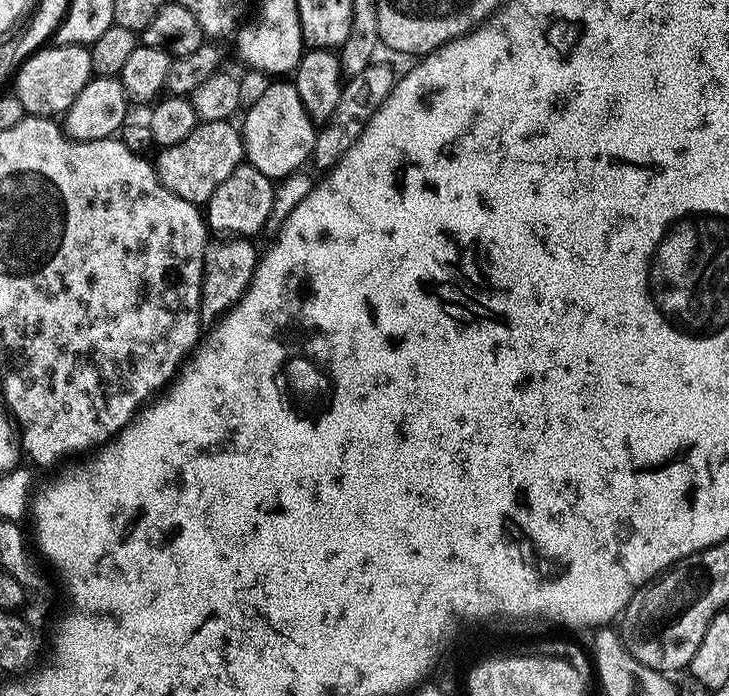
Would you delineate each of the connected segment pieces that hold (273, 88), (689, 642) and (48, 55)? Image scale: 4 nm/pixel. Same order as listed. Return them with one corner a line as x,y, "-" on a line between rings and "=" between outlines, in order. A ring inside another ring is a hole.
269,83
266,94
258,98
258,102
247,105
243,113
242,139
247,163
254,165
262,174
272,172
269,180
283,181
280,168
290,168
295,173
305,163
309,163
312,147
316,145
317,125
308,117
308,111
302,106
302,98
298,98
295,83
=
708,548
685,556
683,561
663,573
651,586
638,590
622,613
624,625
618,628
620,639
642,666
661,674
673,674
681,668
687,669
688,652
698,651
702,637
700,612
692,612
708,592
712,592
712,572
708,569
=
62,44
41,47
28,56
14,76
14,95
20,99
25,113
29,116
59,117
67,113
69,106
82,94
82,90
93,79
92,54
87,47
79,44

